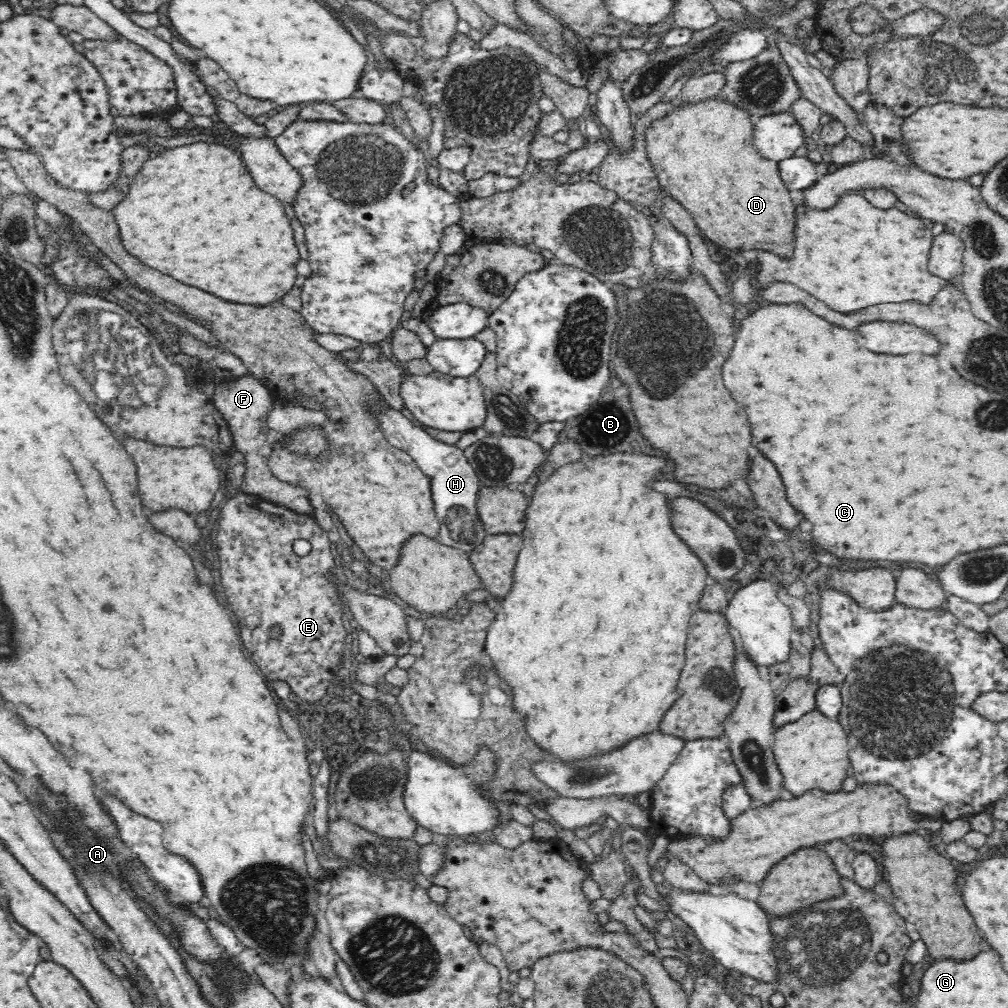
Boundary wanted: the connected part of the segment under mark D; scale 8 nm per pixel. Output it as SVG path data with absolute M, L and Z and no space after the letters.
M718 98L708 99L698 104L677 107L664 118L646 129L647 157L652 163L658 182L693 216L697 230L706 239L726 250L760 250L772 252L780 258L794 256L794 228L796 228L796 208L790 192L780 180L778 164L762 158L752 146L753 119L732 105Z

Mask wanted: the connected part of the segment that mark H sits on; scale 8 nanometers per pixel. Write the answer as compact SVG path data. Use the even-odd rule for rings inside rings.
M390 409L380 419L388 442L405 450L418 463L418 467L432 477L432 495L439 518L437 540L448 546L460 547L466 553L471 551L470 546L476 546L476 540L480 546L487 538L487 531L477 511L477 497L482 485L471 464L464 457L463 450L456 445L436 440L394 409Z

